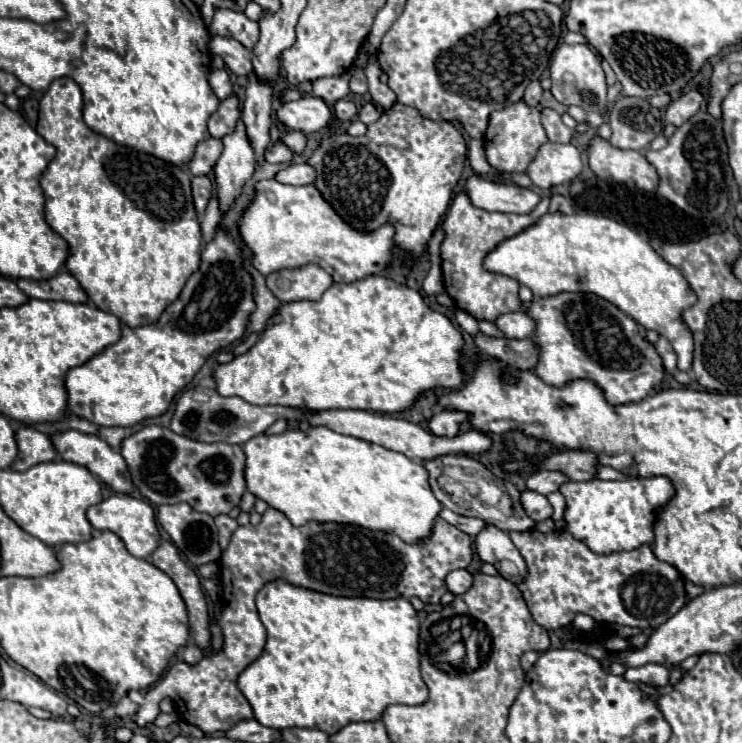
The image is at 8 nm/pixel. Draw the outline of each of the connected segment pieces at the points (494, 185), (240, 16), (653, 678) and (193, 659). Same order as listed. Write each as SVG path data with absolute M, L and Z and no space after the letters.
M480 176L468 180L466 192L478 208L506 214L530 214L542 200L528 188L520 188L512 182L490 182Z
M216 10L214 20L210 24L210 34L218 34L224 38L234 38L248 50L252 50L258 42L260 30L258 22L246 18L244 12L234 10Z
M644 664L644 666L636 666L636 668L628 668L624 678L630 682L642 682L648 686L666 686L668 684L668 676L670 670L662 664Z
M188 644L188 646L184 646L182 648L182 652L180 652L180 658L186 662L186 664L190 664L190 666L194 666L194 664L198 664L200 660L202 660L202 650L198 648L198 646L194 646L194 644Z

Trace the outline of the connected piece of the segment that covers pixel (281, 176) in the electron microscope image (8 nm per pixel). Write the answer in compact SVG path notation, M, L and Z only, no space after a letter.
M292 164L286 170L276 174L278 182L284 184L314 184L316 182L316 170L310 164Z

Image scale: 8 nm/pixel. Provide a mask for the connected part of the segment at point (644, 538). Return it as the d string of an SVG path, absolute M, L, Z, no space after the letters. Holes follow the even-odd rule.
M628 478L628 480L588 480L566 482L560 492L566 498L566 528L576 540L582 540L596 554L612 554L620 550L634 550L642 544L654 542L656 510L674 496L674 486L668 478ZM644 482L650 482L644 486Z

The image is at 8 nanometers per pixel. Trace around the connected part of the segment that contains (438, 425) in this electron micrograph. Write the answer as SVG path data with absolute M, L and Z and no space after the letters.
M442 410L430 420L430 432L436 436L456 436L466 418L468 414L462 410Z

